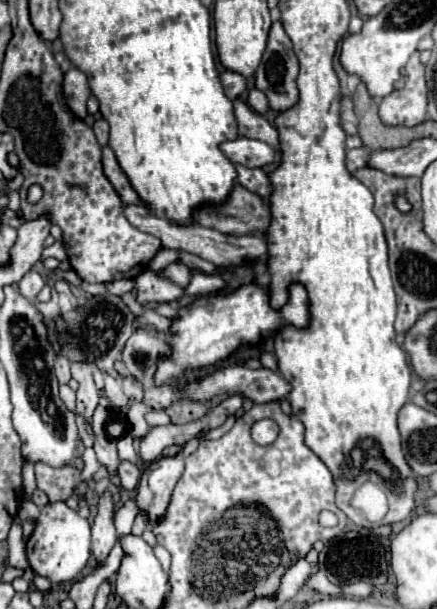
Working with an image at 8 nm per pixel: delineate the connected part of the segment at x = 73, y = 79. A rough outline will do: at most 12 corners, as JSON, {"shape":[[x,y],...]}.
{"shape":[[77,67],[65,73],[63,95],[73,115],[87,115],[91,91]]}

